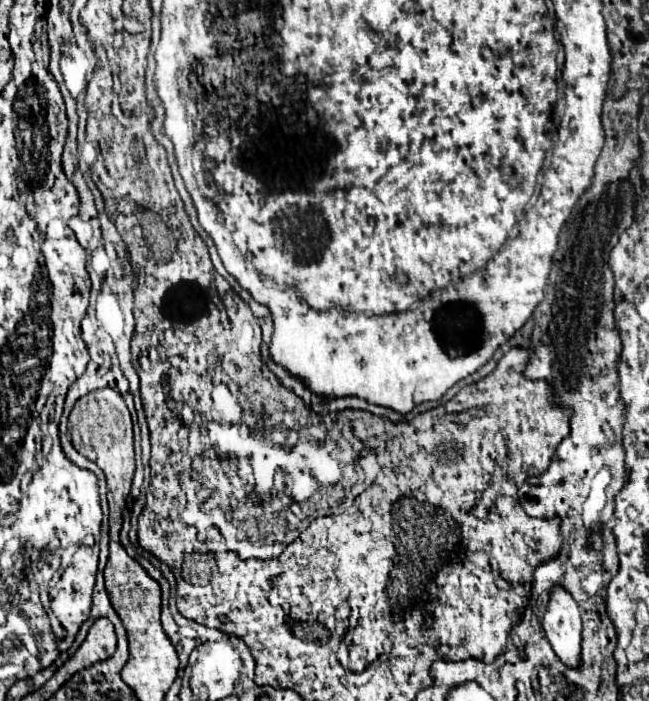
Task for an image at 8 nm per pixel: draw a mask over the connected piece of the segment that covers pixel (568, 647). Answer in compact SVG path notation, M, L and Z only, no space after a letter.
M560 584L552 586L550 590L550 602L546 608L546 616L542 620L542 628L554 652L562 658L562 662L576 668L580 662L582 642L580 610L572 594Z

